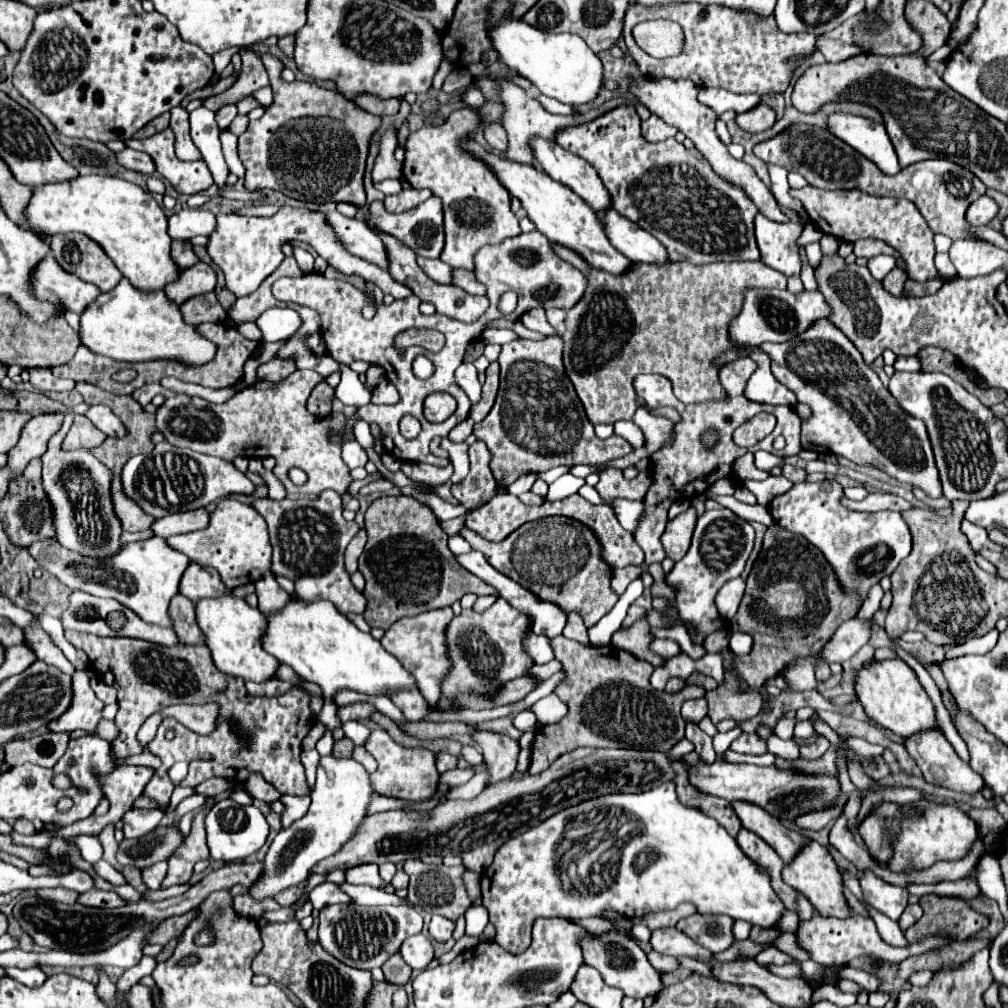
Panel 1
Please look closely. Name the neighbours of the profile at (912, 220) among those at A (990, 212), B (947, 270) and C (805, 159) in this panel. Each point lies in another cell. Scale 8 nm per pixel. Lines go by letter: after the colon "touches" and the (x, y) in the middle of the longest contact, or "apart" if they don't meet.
A: apart
B: touches (937, 269)
C: touches (879, 196)

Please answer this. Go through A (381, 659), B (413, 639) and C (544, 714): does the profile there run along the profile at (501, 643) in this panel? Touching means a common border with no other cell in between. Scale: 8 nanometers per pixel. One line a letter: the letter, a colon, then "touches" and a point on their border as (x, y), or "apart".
A: apart
B: touches (448, 654)
C: apart

